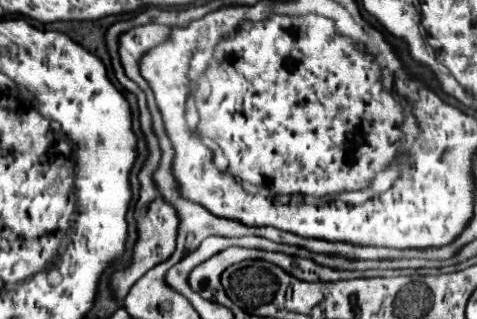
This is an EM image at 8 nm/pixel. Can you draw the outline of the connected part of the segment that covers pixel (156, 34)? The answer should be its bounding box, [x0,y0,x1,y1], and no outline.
[120,23,170,131]

